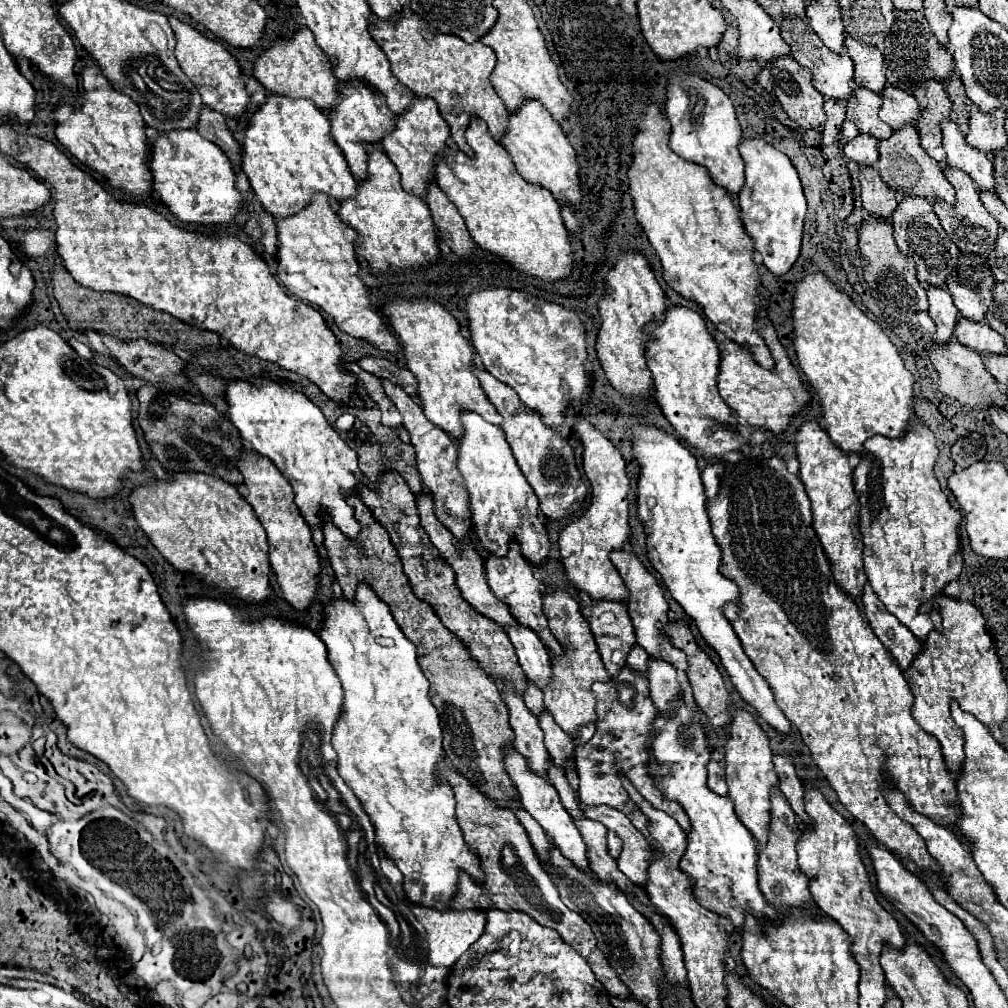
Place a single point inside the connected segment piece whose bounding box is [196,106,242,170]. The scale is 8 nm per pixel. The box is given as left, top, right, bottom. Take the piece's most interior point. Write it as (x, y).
(212, 126)

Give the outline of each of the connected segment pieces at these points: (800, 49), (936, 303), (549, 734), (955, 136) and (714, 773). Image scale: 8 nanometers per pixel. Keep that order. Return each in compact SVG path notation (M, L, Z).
M786 16L778 24L780 34L784 42L790 46L790 54L796 62L806 66L812 72L812 86L826 98L838 98L848 100L852 96L852 76L854 76L854 64L846 54L832 52L824 46L824 42L808 28L806 22L798 20L796 16Z
M926 284L926 294L928 294L928 304L930 304L928 314L936 324L936 340L946 342L952 338L952 330L960 312L958 308L954 308L954 302L944 288Z
M544 712L540 718L540 728L544 730L544 742L546 742L546 748L554 760L556 766L560 766L562 770L566 768L566 762L572 760L576 754L574 754L574 740L562 732L562 728L558 728L558 724L554 722L554 718L550 716L550 712Z
M942 120L942 146L948 154L948 164L954 168L964 170L978 188L982 190L996 190L994 184L994 166L990 158L984 152L978 152L976 148L970 148L964 140L964 134L960 132L958 124L954 120Z
M708 762L708 782L706 784L718 796L728 794L728 786L726 786L726 780L724 780L724 770L718 762Z

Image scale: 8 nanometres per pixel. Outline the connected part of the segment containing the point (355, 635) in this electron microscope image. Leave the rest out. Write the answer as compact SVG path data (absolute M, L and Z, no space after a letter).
M360 584L358 586L358 592L356 592L356 602L350 602L350 600L344 600L344 602L332 602L332 606L326 608L326 622L324 626L320 628L320 638L324 640L326 644L326 650L328 650L328 660L332 664L332 668L336 670L340 682L342 682L342 688L344 688L344 712L340 716L340 720L336 722L336 730L334 730L334 738L332 738L332 746L338 754L338 774L342 776L342 780L350 786L350 790L354 792L354 796L358 798L358 802L362 804L364 812L368 814L372 826L374 826L374 842L376 846L380 846L384 850L384 854L396 864L396 868L408 876L412 872L418 872L420 874L420 882L414 882L414 880L408 880L404 878L402 882L402 890L404 890L404 898L408 904L422 904L426 908L434 908L434 910L448 910L450 902L454 900L456 892L458 892L458 874L460 872L466 872L476 884L482 884L484 880L484 872L480 868L480 858L470 850L470 846L466 846L464 838L462 838L462 830L456 822L456 814L454 814L454 790L452 786L448 784L448 780L444 776L436 776L436 766L442 762L444 758L444 750L442 750L442 730L440 730L440 718L438 718L438 712L436 708L432 706L430 698L428 698L428 680L424 678L420 666L418 666L418 660L416 660L416 648L414 644L402 634L402 630L398 628L398 624L394 622L388 606L376 598L376 594L370 590L368 584Z

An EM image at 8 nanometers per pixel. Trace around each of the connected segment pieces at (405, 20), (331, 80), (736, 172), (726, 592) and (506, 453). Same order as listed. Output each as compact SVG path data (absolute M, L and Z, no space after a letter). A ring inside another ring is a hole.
M412 12L396 14L396 18L392 20L380 20L372 16L370 34L386 54L392 74L416 96L432 98L438 104L442 118L452 130L452 140L464 154L468 154L470 158L474 156L464 138L464 132L474 118L486 122L496 142L502 140L508 130L508 110L490 84L490 74L496 66L492 48L484 46L482 42L466 44L464 40L458 40L454 36L436 34L434 28L430 28L426 22L420 22Z
M296 28L292 36L264 50L254 66L254 78L268 92L282 94L288 98L308 98L322 112L326 110L330 112L330 108L336 104L338 98L340 82L332 74L332 64L328 62L328 56L322 52L322 48L316 44L314 34L310 34L306 28Z
M676 74L670 80L668 102L664 110L672 126L670 148L678 156L704 166L714 184L726 188L730 196L738 196L744 186L744 160L738 150L742 128L736 120L732 100L718 86L694 74Z
M652 424L634 426L632 436L634 454L642 466L642 476L638 482L638 516L644 524L648 548L650 552L654 552L648 554L654 570L662 576L672 598L696 622L698 632L702 634L706 644L716 650L726 674L730 676L742 700L754 706L760 718L768 722L768 726L772 726L780 734L790 734L792 724L776 706L770 686L754 670L754 664L744 654L736 632L732 630L730 622L722 612L724 604L740 602L740 590L720 572L722 552L712 536L710 518L706 512L704 486L696 458L674 436Z
M462 412L462 422L466 434L458 442L458 470L464 476L464 484L470 494L474 532L482 548L492 556L506 556L510 542L516 540L522 556L530 564L542 566L550 552L550 540L538 518L538 498L534 496L528 480L524 480L506 442L504 430L492 426L476 412ZM516 532L518 538L514 538Z

